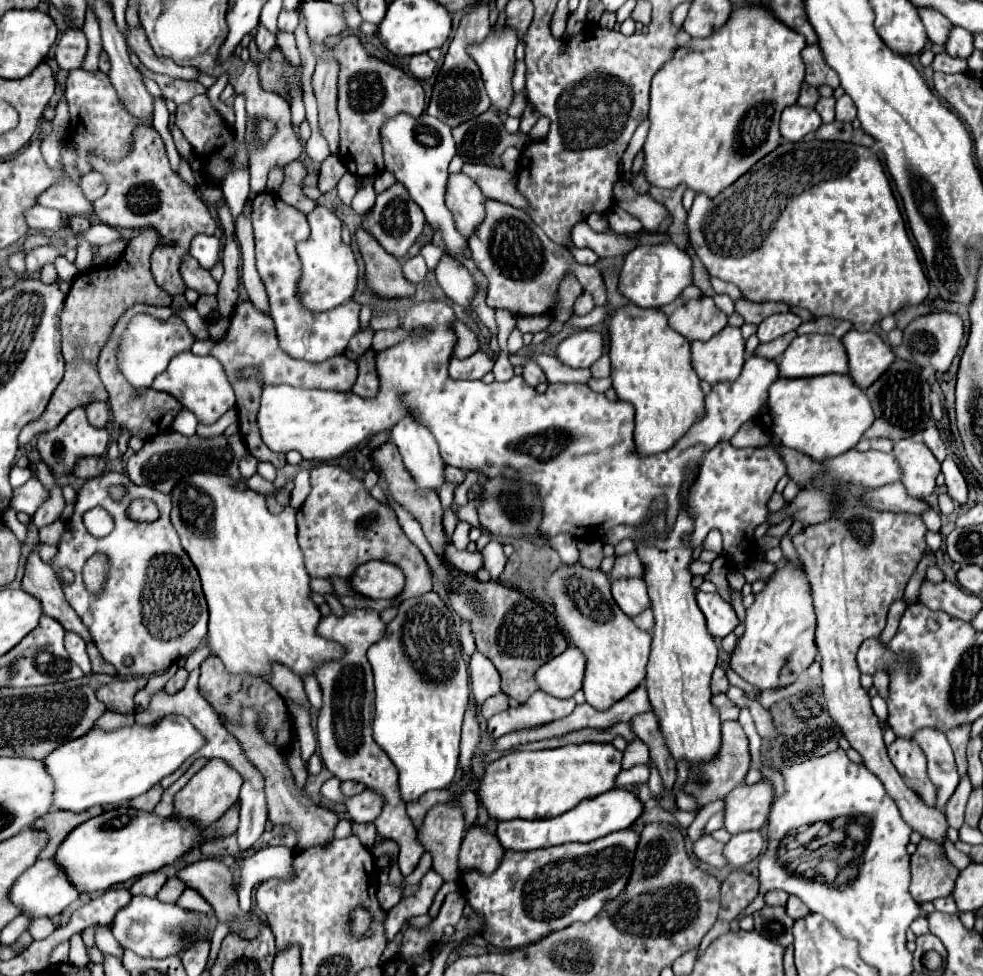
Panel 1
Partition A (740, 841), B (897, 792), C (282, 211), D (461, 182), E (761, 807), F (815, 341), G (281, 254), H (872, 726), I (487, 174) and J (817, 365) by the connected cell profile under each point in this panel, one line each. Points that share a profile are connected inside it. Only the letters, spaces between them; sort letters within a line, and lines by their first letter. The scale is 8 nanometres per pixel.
A
B H
C G
D
E
F J
I

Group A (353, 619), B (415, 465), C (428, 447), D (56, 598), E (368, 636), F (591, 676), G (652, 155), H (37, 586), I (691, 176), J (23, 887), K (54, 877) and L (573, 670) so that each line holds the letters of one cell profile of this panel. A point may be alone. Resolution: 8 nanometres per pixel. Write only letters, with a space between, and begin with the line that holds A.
A E
B C
D H
F
G I
J K
L

